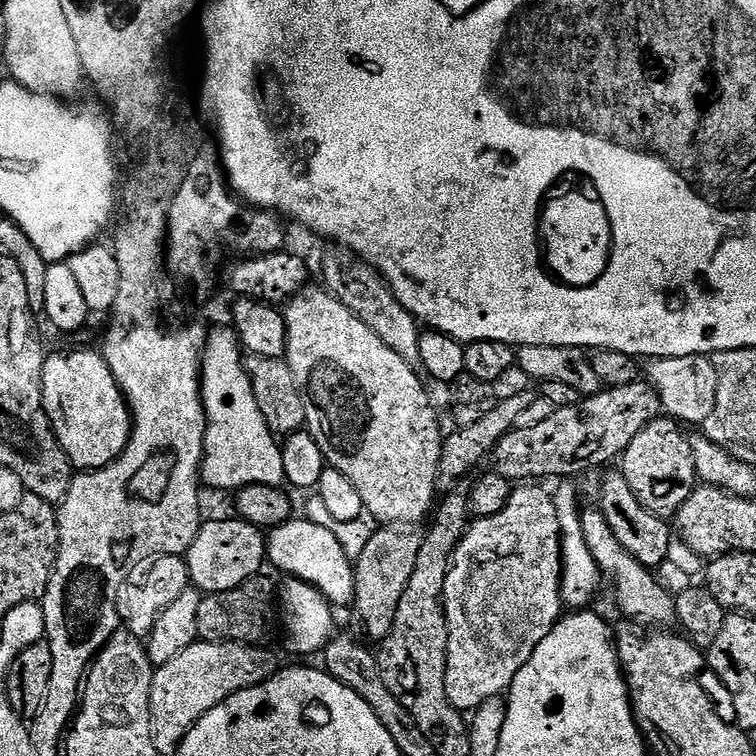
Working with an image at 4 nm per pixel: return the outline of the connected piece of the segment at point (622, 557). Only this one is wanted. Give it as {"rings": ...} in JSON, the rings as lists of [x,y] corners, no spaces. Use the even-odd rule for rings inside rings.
{"rings":[[[599,507],[583,509],[580,512],[582,534],[585,536],[586,546],[593,555],[594,562],[600,567],[605,577],[612,579],[616,587],[616,604],[624,612],[629,612],[629,617],[646,620],[650,626],[668,626],[676,620],[675,599],[673,593],[668,593],[653,573],[644,565],[640,565],[619,544],[611,532],[610,526]],[[636,616],[641,616],[636,617]],[[644,619],[644,620],[643,620]],[[670,623],[671,624],[668,624]]]}

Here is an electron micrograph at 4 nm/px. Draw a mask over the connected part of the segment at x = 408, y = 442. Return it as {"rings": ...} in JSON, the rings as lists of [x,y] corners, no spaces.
{"rings":[[[309,286],[302,289],[294,299],[288,301],[283,313],[284,322],[288,327],[286,359],[290,370],[294,374],[294,382],[300,387],[300,393],[304,398],[306,431],[318,444],[327,467],[340,471],[350,480],[351,486],[354,486],[361,499],[363,511],[368,516],[370,514],[374,519],[381,520],[379,522],[381,525],[416,526],[412,524],[418,523],[419,520],[425,519],[424,521],[427,521],[438,500],[436,484],[438,485],[440,480],[442,431],[440,432],[440,424],[436,421],[436,408],[432,405],[432,400],[428,397],[423,382],[416,377],[418,375],[417,369],[411,368],[406,362],[402,362],[402,358],[398,358],[398,354],[394,354],[394,350],[390,350],[390,346],[386,346],[386,342],[382,342],[382,338],[378,338],[378,334],[374,334],[374,330],[370,330],[370,326],[366,326],[366,322],[362,322],[357,316],[350,314],[350,310],[346,310],[346,306],[342,306],[342,302],[338,302],[338,298],[323,287]]]}

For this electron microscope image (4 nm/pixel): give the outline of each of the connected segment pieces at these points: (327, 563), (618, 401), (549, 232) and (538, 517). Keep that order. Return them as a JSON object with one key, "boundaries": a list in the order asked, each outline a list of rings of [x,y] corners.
{"boundaries":[[[[293,518],[271,529],[265,541],[267,561],[286,572],[285,575],[314,585],[334,606],[347,607],[351,603],[355,588],[353,563],[338,538],[326,527],[307,518]]],[[[637,382],[630,386],[604,388],[592,396],[585,396],[574,406],[557,408],[550,414],[550,418],[542,418],[529,428],[513,428],[497,442],[490,453],[491,471],[511,482],[532,482],[535,476],[564,476],[560,478],[574,478],[579,472],[588,472],[591,468],[600,468],[612,459],[623,457],[624,451],[634,442],[634,438],[647,426],[651,420],[661,419],[662,409],[660,399],[651,384]]],[[[542,196],[535,203],[534,225],[540,258],[550,262],[546,270],[554,270],[552,278],[570,284],[586,284],[598,276],[608,244],[608,226],[598,204],[578,196]]],[[[536,486],[517,487],[505,508],[493,517],[473,519],[452,552],[443,597],[444,618],[449,628],[445,686],[449,702],[464,714],[511,689],[518,670],[530,662],[538,642],[550,634],[562,615],[558,511],[551,491],[532,487]]]]}

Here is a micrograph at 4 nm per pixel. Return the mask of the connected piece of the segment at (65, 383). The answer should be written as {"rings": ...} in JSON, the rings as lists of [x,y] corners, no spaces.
{"rings":[[[60,352],[44,361],[44,409],[54,434],[76,470],[95,470],[113,464],[128,444],[132,414],[103,355],[96,352]]]}

